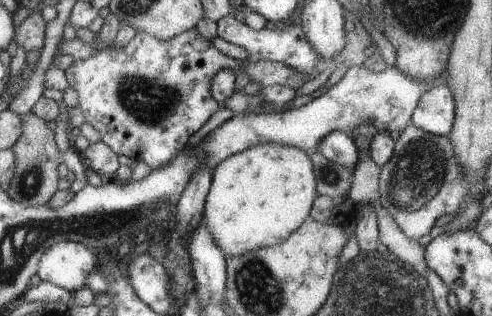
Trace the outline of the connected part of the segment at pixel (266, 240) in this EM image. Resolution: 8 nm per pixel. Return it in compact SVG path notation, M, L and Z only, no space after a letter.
M267 143L229 155L213 167L201 219L222 255L237 256L279 244L309 219L317 195L309 157L297 147Z

